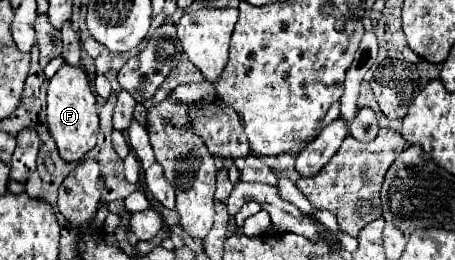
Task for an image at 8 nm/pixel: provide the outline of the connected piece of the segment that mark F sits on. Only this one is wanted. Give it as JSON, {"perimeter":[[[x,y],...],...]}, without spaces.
{"perimeter":[[[62,64],[60,70],[48,82],[48,106],[46,120],[52,138],[56,140],[58,152],[68,162],[78,162],[94,144],[98,134],[98,104],[90,88],[90,78],[84,66]]]}

